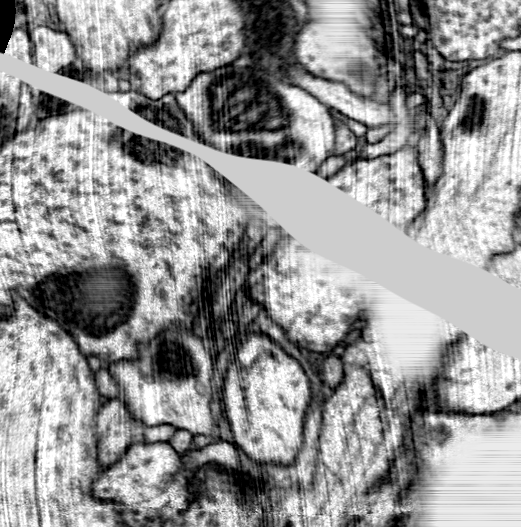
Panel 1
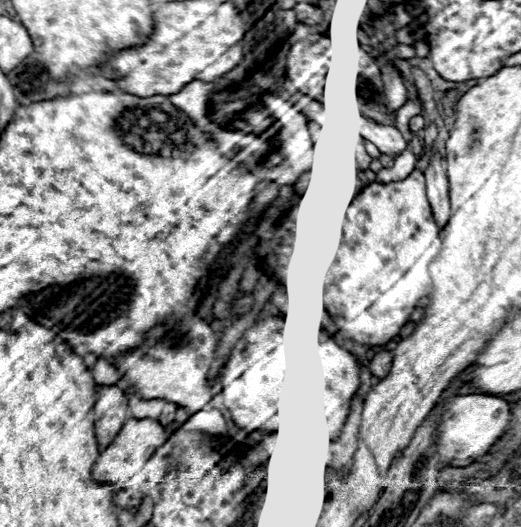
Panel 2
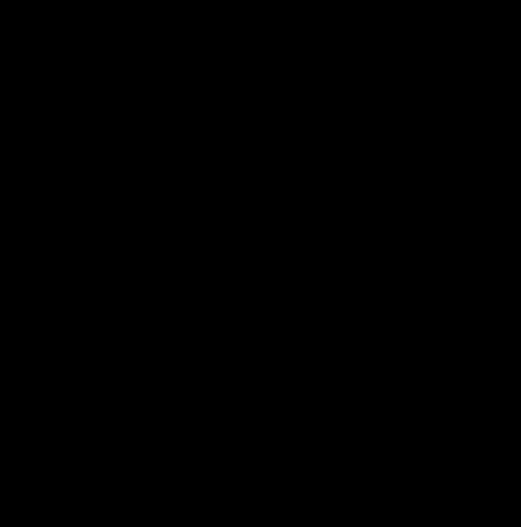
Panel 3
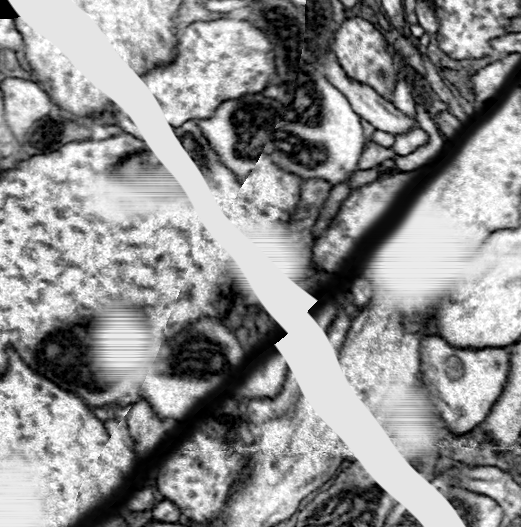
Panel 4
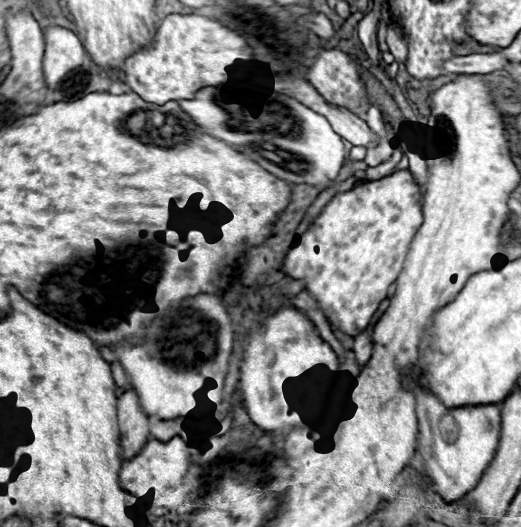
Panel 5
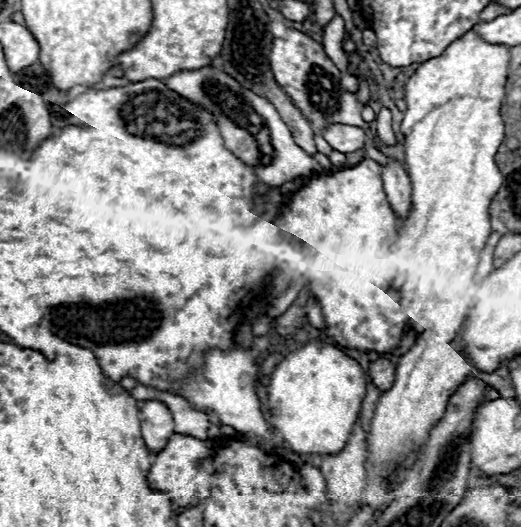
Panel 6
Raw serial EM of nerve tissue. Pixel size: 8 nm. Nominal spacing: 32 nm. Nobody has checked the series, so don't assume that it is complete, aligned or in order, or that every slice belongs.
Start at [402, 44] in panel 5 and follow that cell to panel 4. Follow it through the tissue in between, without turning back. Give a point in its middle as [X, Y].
[424, 16]

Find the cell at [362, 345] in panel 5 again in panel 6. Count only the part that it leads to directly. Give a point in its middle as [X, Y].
[382, 371]

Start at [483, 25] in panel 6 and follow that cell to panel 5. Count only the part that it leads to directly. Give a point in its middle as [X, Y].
[481, 65]

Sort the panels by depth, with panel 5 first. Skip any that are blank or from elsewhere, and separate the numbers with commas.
5, 4, 1, 2, 6

